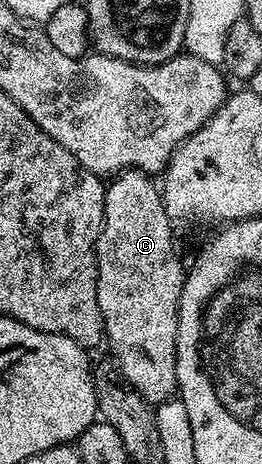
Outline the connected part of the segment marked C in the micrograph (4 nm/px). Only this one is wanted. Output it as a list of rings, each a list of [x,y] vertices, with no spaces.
[[[124,169],[105,186],[103,227],[97,240],[97,298],[105,322],[104,340],[109,341],[112,360],[126,381],[145,401],[160,403],[177,393],[177,312],[187,272],[173,246],[174,222],[164,207],[162,190],[148,173]]]

